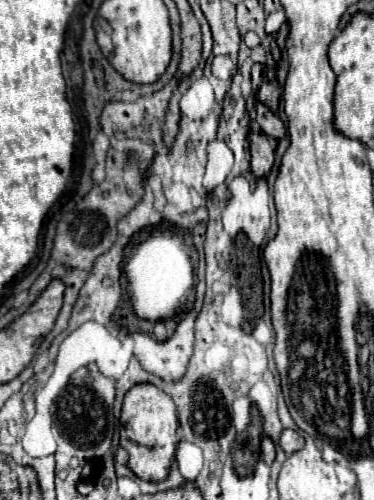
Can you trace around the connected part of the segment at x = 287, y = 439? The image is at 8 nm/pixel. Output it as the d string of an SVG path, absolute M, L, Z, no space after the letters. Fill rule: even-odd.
M283 430L283 432L281 432L279 446L285 450L285 454L297 452L303 444L305 444L305 440L303 440L303 436L301 436L297 430Z

